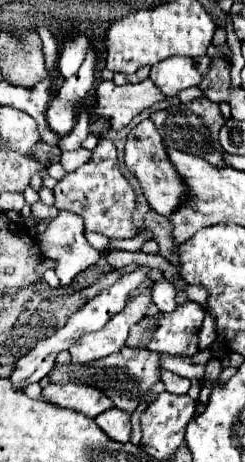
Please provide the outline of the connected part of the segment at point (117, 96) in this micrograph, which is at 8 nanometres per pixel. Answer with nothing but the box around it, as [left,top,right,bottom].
[95,80,167,132]

